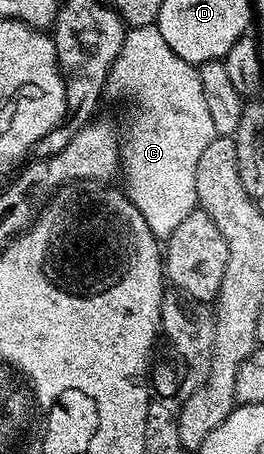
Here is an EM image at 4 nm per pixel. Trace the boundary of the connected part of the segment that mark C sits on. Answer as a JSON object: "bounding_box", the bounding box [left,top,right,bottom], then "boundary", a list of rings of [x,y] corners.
{"bounding_box":[107,25,217,239],"boundary":[[[155,25],[129,28],[124,34],[122,51],[108,73],[107,88],[121,93],[133,105],[128,134],[122,137],[122,178],[128,184],[126,196],[136,204],[138,211],[142,211],[142,219],[146,219],[146,227],[150,227],[152,234],[158,239],[166,239],[177,229],[178,223],[182,223],[182,219],[198,207],[198,159],[202,159],[202,151],[206,151],[217,137],[214,123],[210,120],[210,110],[206,108],[199,68],[174,55],[174,51],[170,51],[170,43],[162,39],[162,31],[158,31]]]}

